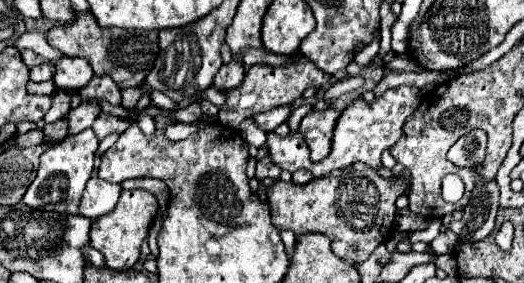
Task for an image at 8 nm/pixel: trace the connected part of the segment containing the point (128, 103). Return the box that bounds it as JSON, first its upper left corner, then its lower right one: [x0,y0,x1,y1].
[123,88,141,108]

